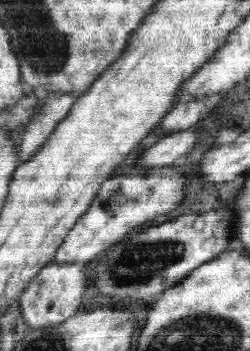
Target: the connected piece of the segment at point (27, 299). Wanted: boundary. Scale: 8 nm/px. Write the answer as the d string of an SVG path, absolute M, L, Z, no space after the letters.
M93 262L63 265L49 263L29 282L29 286L25 288L17 302L19 302L23 320L30 330L39 330L39 328L47 328L47 326L65 322L67 318L79 311L82 296L89 282L87 274L93 270L93 266L89 268L87 264L93 264Z

